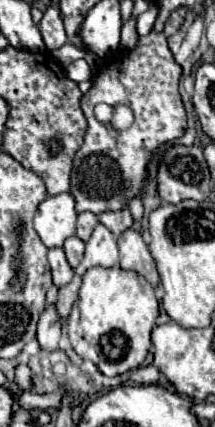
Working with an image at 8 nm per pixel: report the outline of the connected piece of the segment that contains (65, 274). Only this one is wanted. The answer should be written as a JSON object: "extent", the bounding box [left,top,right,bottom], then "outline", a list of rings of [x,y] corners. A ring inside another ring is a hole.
{"extent":[49,249,73,287],"outline":[[[49,249],[49,265],[51,265],[51,275],[53,275],[53,283],[57,287],[63,287],[71,281],[73,277],[73,269],[69,267],[63,249]]]}

